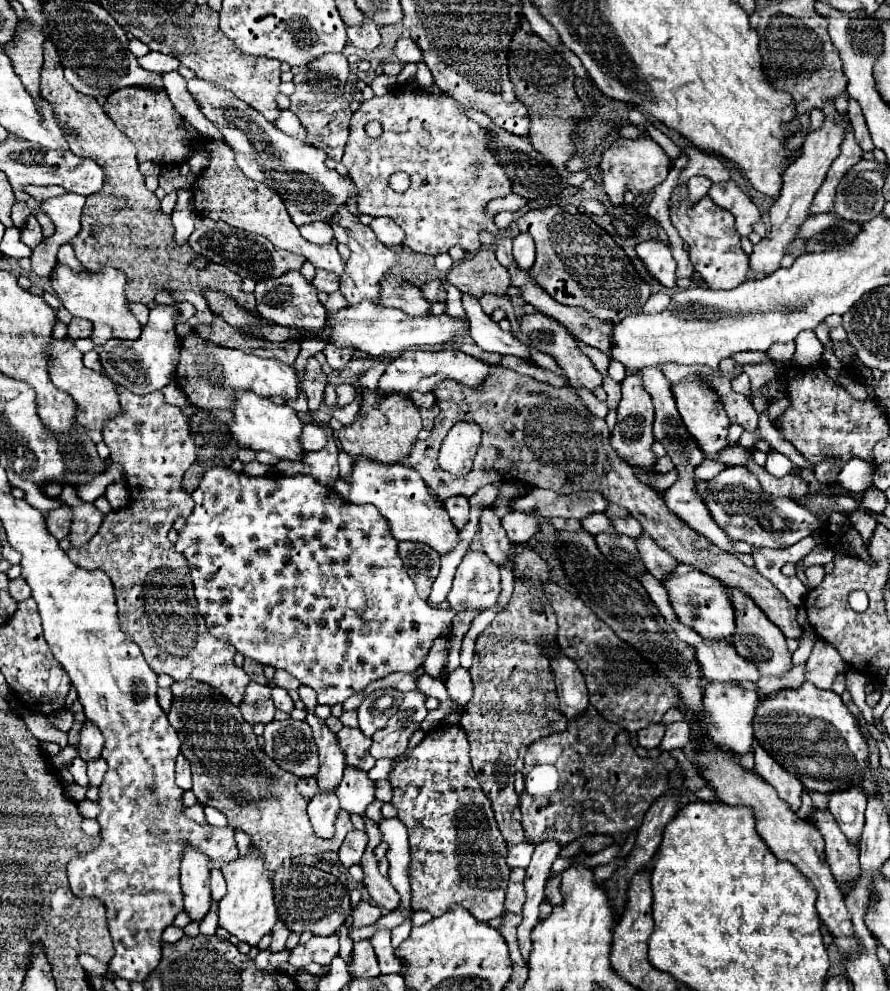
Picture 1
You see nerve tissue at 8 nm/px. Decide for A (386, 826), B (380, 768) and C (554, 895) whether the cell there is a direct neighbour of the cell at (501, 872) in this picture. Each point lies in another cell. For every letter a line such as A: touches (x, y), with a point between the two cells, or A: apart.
A: touches (403, 824)
B: touches (394, 766)
C: apart

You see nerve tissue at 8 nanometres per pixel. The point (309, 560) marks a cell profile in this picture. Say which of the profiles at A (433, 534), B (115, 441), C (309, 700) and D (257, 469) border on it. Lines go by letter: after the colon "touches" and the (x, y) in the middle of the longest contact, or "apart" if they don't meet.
A: touches (380, 513)
B: touches (197, 605)
C: touches (313, 690)
D: touches (256, 476)

